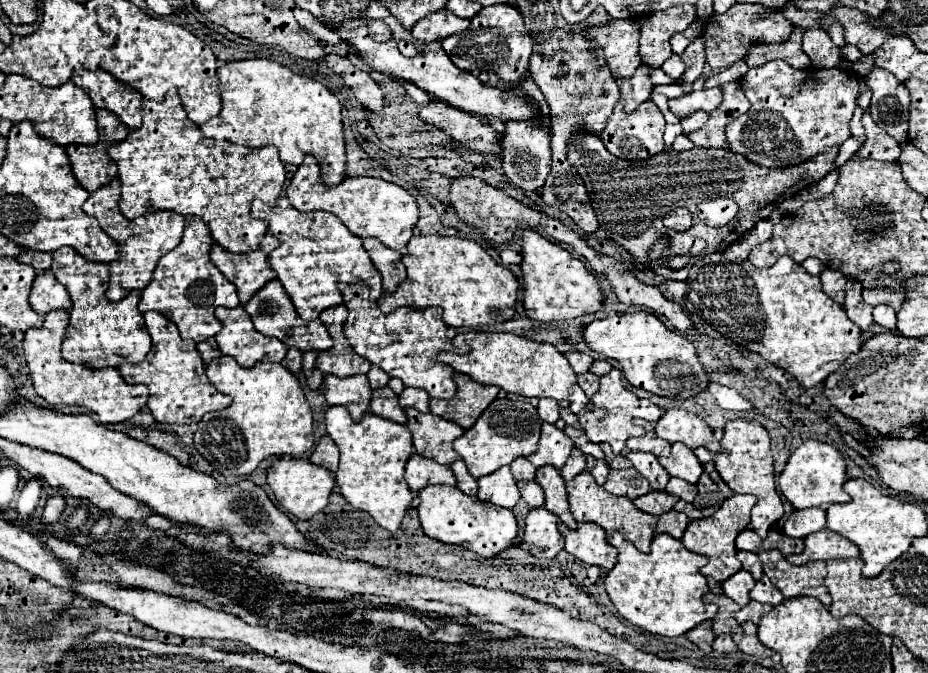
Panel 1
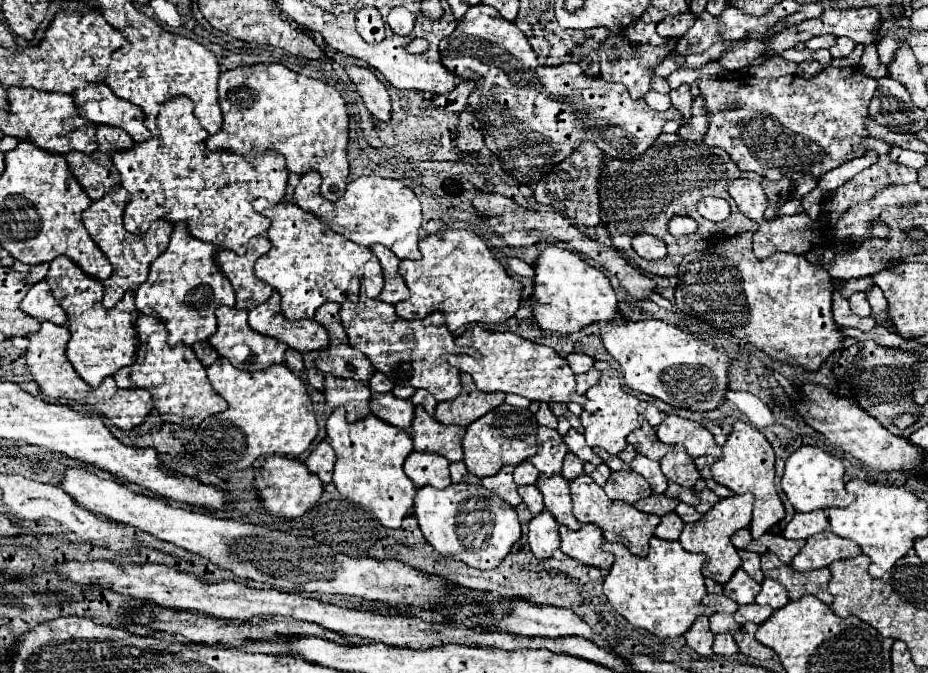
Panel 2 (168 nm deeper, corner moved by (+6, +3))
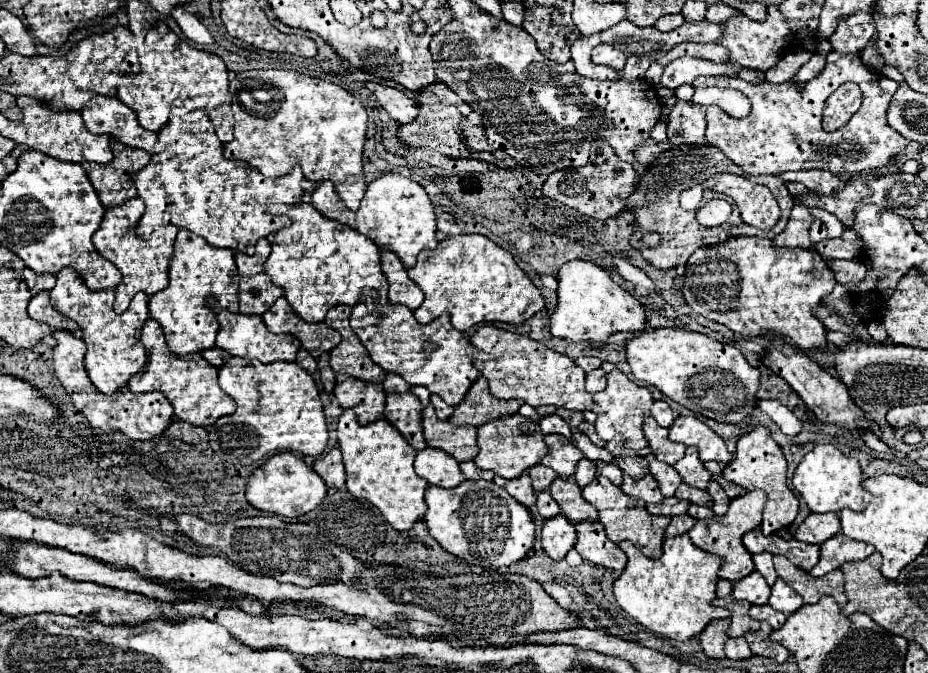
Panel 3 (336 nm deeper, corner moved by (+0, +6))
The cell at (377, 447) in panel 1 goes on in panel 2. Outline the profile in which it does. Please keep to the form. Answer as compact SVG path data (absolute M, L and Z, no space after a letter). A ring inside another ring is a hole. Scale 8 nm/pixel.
M335 409L331 413L331 417L327 419L327 439L337 453L337 463L335 463L335 471L333 471L333 483L335 483L337 491L343 497L351 499L353 503L359 503L359 505L367 507L369 511L373 511L383 527L399 529L401 521L407 515L413 515L413 499L417 493L413 481L403 471L403 461L413 451L411 437L403 429L387 425L385 421L379 421L375 415L369 415L357 423L347 423L345 409Z

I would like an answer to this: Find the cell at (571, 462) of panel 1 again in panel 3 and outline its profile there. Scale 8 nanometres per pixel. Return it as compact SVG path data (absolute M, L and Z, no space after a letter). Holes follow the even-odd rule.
M587 458L579 460L579 462L577 462L577 470L575 470L575 480L577 480L577 484L583 488L583 486L587 486L593 478L595 478L595 462L593 462L593 460L587 460Z

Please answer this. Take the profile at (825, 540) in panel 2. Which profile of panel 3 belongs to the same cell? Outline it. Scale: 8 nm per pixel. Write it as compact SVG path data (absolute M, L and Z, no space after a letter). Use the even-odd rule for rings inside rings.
M837 534L837 536L833 536L821 544L821 558L819 558L819 562L811 574L813 576L825 576L827 572L837 570L843 562L863 560L873 552L875 552L875 548L871 544L851 540L851 538L845 538L843 534Z

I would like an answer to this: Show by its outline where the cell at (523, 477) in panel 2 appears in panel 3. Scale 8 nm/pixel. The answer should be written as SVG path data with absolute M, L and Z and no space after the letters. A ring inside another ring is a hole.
M541 464L529 468L529 476L531 476L531 482L533 482L533 490L535 492L547 490L549 484L557 478L557 474L553 470L549 470L547 466L541 466Z

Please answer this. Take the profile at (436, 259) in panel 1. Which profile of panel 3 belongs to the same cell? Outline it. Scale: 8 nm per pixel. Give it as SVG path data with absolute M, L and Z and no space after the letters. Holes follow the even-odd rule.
M457 234L441 240L435 250L423 250L417 258L417 264L407 270L409 278L423 290L425 300L423 304L413 312L417 322L429 324L443 312L451 314L453 326L461 332L485 324L485 322L509 322L509 324L521 324L527 318L531 318L535 312L543 308L543 296L539 288L529 280L529 276L515 264L511 252L503 250L495 242L491 242L487 236L481 234Z

